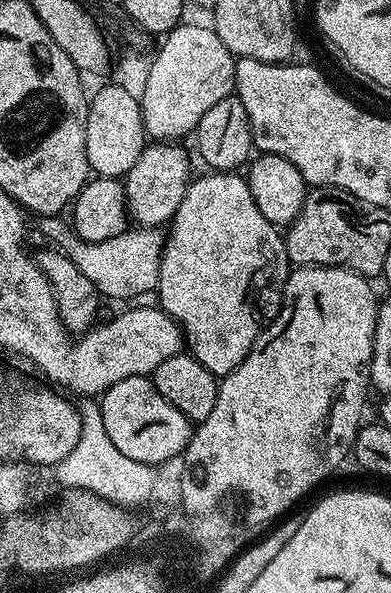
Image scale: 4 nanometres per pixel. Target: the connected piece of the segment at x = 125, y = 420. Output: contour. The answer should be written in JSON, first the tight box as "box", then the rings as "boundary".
{"box":[98,376,194,466],"boundary":[[[146,376],[122,378],[122,382],[114,382],[99,397],[98,403],[102,410],[102,426],[106,426],[106,434],[110,434],[110,442],[126,454],[126,458],[134,458],[134,462],[161,466],[183,453],[194,431],[193,421],[182,414],[152,385]]]}

